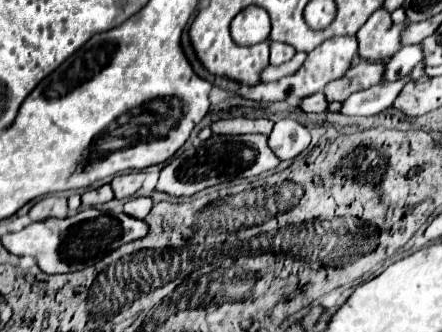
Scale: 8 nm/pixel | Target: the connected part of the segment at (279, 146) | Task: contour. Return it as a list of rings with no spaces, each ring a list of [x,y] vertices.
[[[295,119],[277,121],[269,135],[269,147],[275,151],[275,155],[279,155],[281,161],[297,157],[303,149],[309,147],[309,143],[309,129]]]

